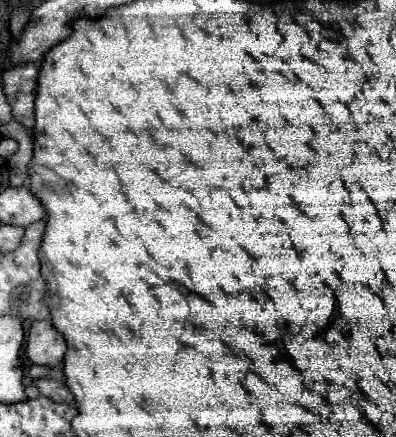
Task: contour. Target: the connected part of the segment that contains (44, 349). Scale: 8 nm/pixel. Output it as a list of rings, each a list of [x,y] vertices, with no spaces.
[[[50,320],[32,322],[24,358],[38,366],[60,366],[66,352],[64,338],[52,328]]]

